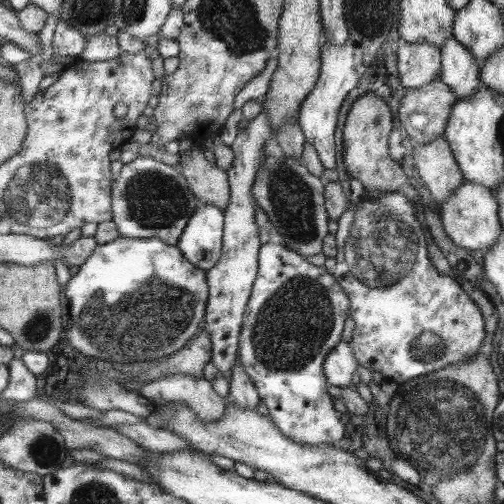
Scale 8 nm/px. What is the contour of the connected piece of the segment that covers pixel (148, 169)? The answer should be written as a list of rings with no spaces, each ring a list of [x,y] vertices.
[[[137,156],[125,163],[113,183],[114,221],[121,237],[159,238],[165,244],[176,246],[189,218],[200,202],[195,200],[184,176],[168,164],[149,156]]]

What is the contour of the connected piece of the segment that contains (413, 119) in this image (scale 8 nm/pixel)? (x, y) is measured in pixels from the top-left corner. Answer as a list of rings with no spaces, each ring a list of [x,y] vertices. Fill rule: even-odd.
[[[439,78],[433,79],[433,82],[423,87],[410,88],[400,100],[397,120],[413,145],[428,144],[437,137],[444,138],[449,115],[457,101],[448,85],[443,84]]]

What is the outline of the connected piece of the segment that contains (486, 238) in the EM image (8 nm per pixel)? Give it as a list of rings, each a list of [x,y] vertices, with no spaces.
[[[464,181],[457,187],[453,195],[442,202],[439,208],[441,224],[445,234],[459,248],[469,250],[487,250],[497,243],[499,238],[499,222],[497,222],[497,204],[488,188],[481,184]]]

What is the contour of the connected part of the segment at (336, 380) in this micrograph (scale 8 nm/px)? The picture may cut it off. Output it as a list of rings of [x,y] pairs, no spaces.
[[[338,343],[332,351],[328,353],[324,361],[324,378],[329,386],[339,389],[350,386],[351,377],[356,373],[357,362],[351,353],[348,343]]]

